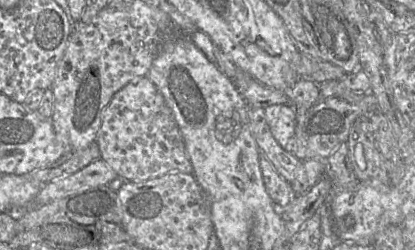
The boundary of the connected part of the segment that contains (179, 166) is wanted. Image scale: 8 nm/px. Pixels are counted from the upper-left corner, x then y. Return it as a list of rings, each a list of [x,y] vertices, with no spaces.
[[[147,76],[134,79],[115,93],[103,112],[95,143],[99,147],[100,159],[124,181],[144,182],[169,173],[193,175],[193,167],[173,114]]]

